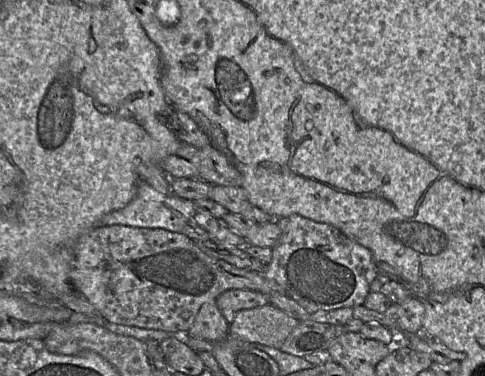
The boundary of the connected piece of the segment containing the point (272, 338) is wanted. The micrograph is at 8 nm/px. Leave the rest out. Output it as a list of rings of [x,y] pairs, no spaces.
[[[267,304],[239,311],[229,325],[229,335],[250,343],[280,349],[299,321]]]

